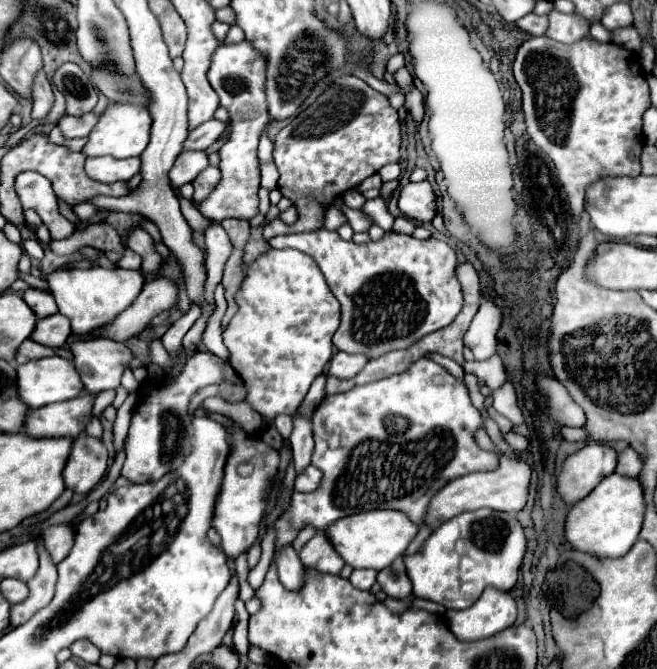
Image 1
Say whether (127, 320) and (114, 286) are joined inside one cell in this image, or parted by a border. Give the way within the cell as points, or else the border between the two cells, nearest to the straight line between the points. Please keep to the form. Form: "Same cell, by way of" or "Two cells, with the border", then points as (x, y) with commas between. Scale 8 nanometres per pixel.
Two cells, with the border (87, 336), (99, 326), (113, 321), (117, 314), (122, 313), (124, 309), (132, 305), (145, 285)

